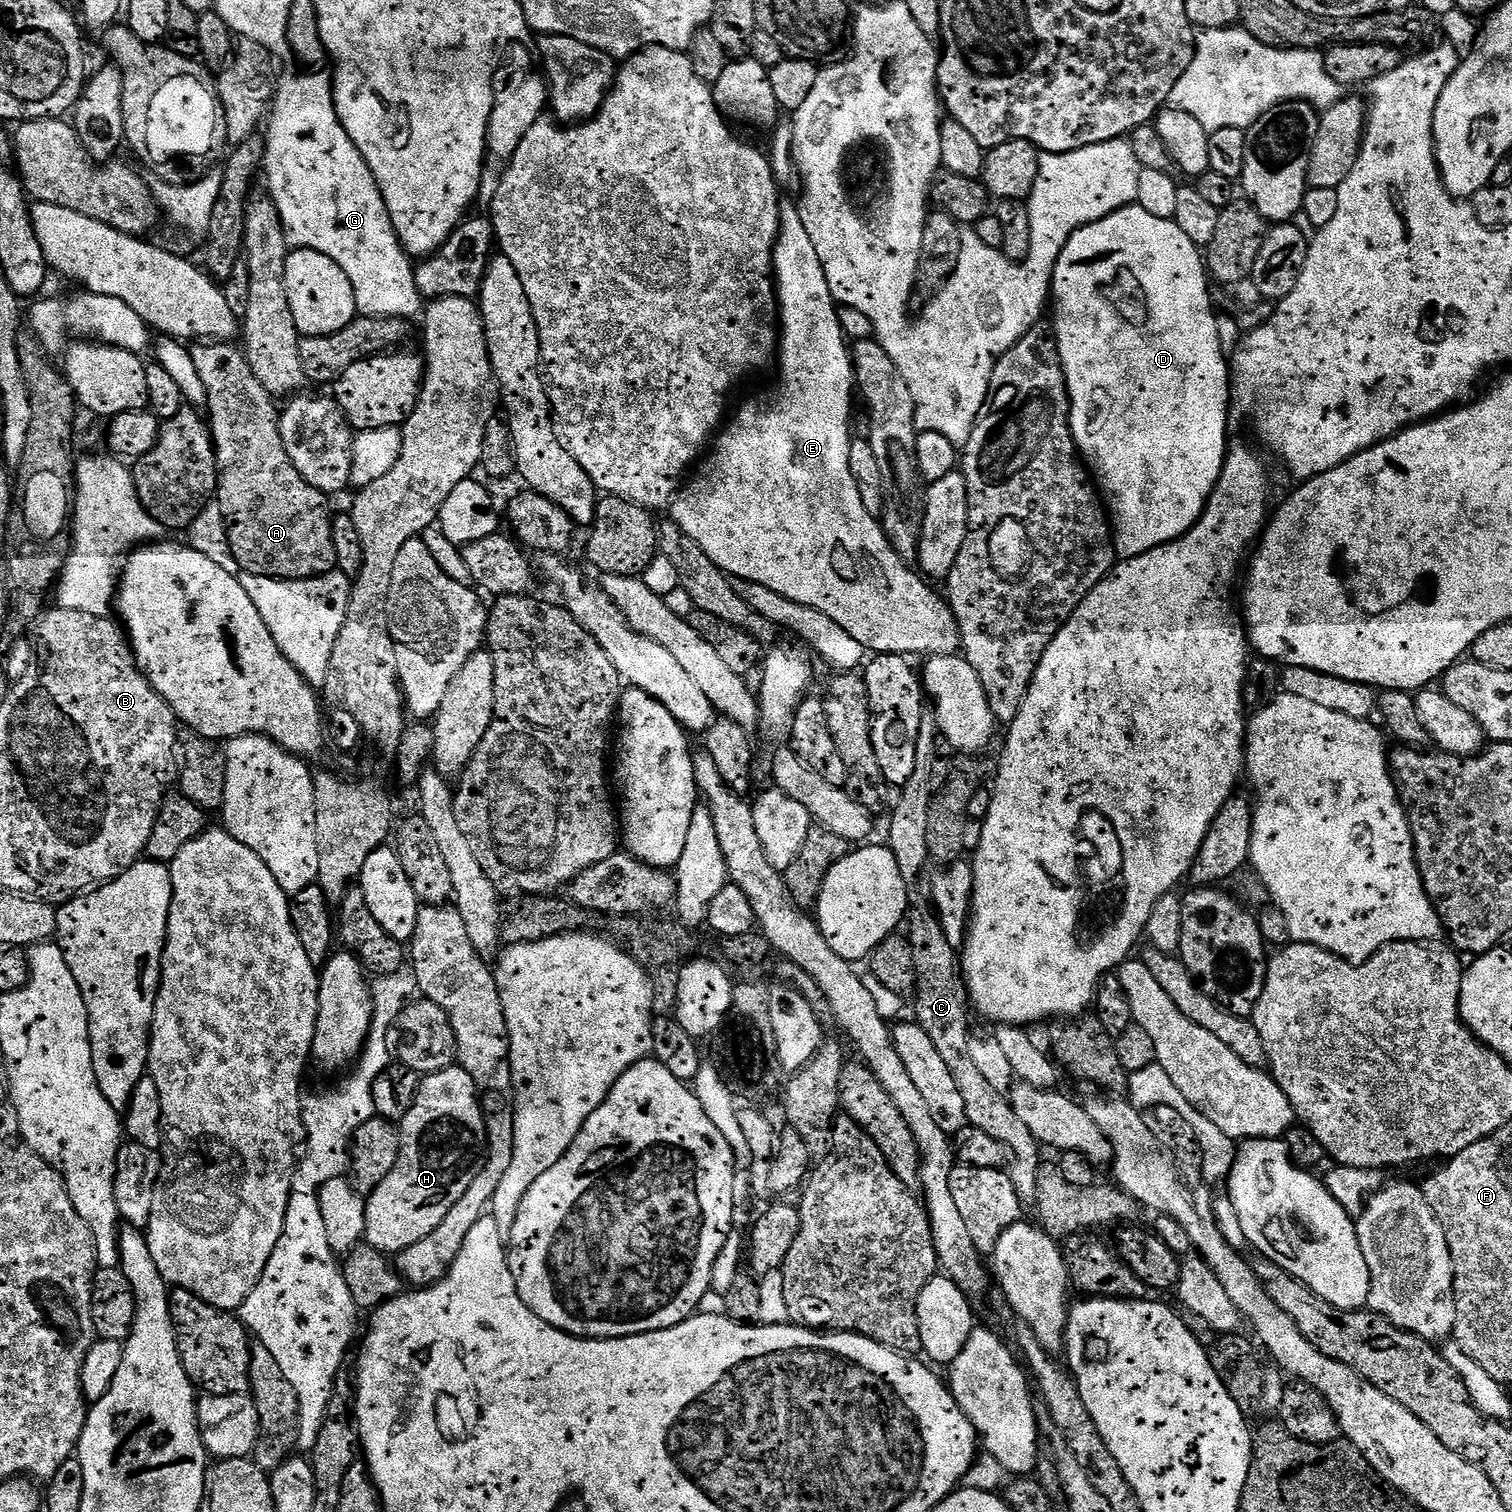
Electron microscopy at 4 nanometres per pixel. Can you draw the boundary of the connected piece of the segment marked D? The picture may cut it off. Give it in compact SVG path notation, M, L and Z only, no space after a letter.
M1137 203L1120 208L1098 222L1090 222L1078 230L1074 230L1070 234L1062 254L1058 254L1058 262L1054 266L1052 290L1050 293L1054 304L1056 300L1056 328L1054 327L1054 335L1060 361L1064 367L1064 377L1068 387L1068 400L1072 404L1072 433L1074 434L1076 451L1080 453L1089 473L1094 477L1094 483L1102 497L1103 503L1106 505L1106 511L1114 529L1116 555L1125 560L1132 560L1134 557L1146 554L1158 546L1170 543L1171 540L1177 540L1178 537L1185 536L1198 523L1204 514L1204 509L1208 507L1208 497L1216 489L1216 483L1224 469L1224 459L1228 456L1228 449L1230 447L1230 441L1228 441L1228 403L1232 400L1232 388L1228 385L1228 376L1230 380L1230 360L1226 352L1224 356L1224 344L1220 341L1220 328L1216 325L1215 314L1212 313L1212 296L1208 293L1208 284L1210 285L1210 277L1206 271L1206 260L1202 255L1201 249L1197 248L1194 242L1190 242L1190 238L1186 238L1186 234L1182 234L1182 230L1176 225L1175 219L1154 218L1154 214L1149 214L1146 210L1142 210Z

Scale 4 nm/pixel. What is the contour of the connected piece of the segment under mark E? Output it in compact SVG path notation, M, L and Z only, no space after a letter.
M784 202L780 205L780 233L776 239L776 249L772 252L772 264L774 267L774 296L778 301L780 392L774 393L769 400L752 400L737 410L736 421L732 425L729 423L715 437L714 447L707 453L707 456L709 455L708 461L706 461L706 456L703 463L699 465L699 468L701 467L700 476L694 477L695 475L693 475L677 492L676 499L670 505L671 523L678 525L690 538L694 538L694 542L698 542L698 546L702 546L702 550L706 550L710 562L717 564L722 571L728 573L729 577L736 580L749 580L758 586L766 586L766 590L774 590L778 594L782 594L782 598L790 598L802 606L822 610L822 614L834 618L834 622L838 622L838 626L842 626L842 630L846 630L846 634L850 634L857 642L862 642L862 646L869 653L909 654L908 652L921 652L921 657L924 658L959 653L961 651L960 631L947 599L941 593L939 596L931 588L932 584L919 571L911 572L908 569L911 567L896 553L891 542L888 541L881 521L869 514L866 506L862 506L862 494L858 494L858 482L854 478L854 474L850 474L850 446L854 439L854 433L852 433L854 373L852 371L850 344L839 324L838 305L832 299L832 291L826 282L826 274L822 270L822 262L818 262L818 253L814 251L814 242L810 242L810 234L806 231L806 222L802 222L799 207L795 203Z

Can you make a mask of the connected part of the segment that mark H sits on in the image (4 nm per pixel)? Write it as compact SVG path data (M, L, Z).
M459 1066L427 1073L419 1081L408 1113L398 1121L399 1152L394 1168L367 1197L363 1243L395 1254L431 1234L451 1208L458 1206L458 1198L470 1190L480 1171L483 1135L484 1115L474 1078Z

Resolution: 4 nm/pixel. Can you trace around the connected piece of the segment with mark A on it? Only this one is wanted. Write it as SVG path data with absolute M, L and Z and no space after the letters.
M200 342L197 348L191 349L194 367L198 370L198 375L202 378L202 383L206 388L206 419L211 427L212 439L215 441L216 462L217 462L217 486L215 493L215 503L220 505L222 510L222 518L226 522L226 534L230 542L230 550L236 559L237 569L241 573L249 572L255 576L265 576L266 578L274 578L275 580L309 580L315 576L324 576L327 572L336 568L336 551L334 550L334 542L332 541L332 522L334 512L328 509L330 504L329 497L318 491L314 486L310 486L310 482L306 482L306 478L302 478L302 474L298 474L298 470L294 470L294 462L290 462L290 454L286 454L286 446L282 442L282 434L278 423L278 408L275 408L273 397L262 386L262 382L258 382L258 378L254 378L254 370L250 370L250 362L248 357L235 343L232 342Z

